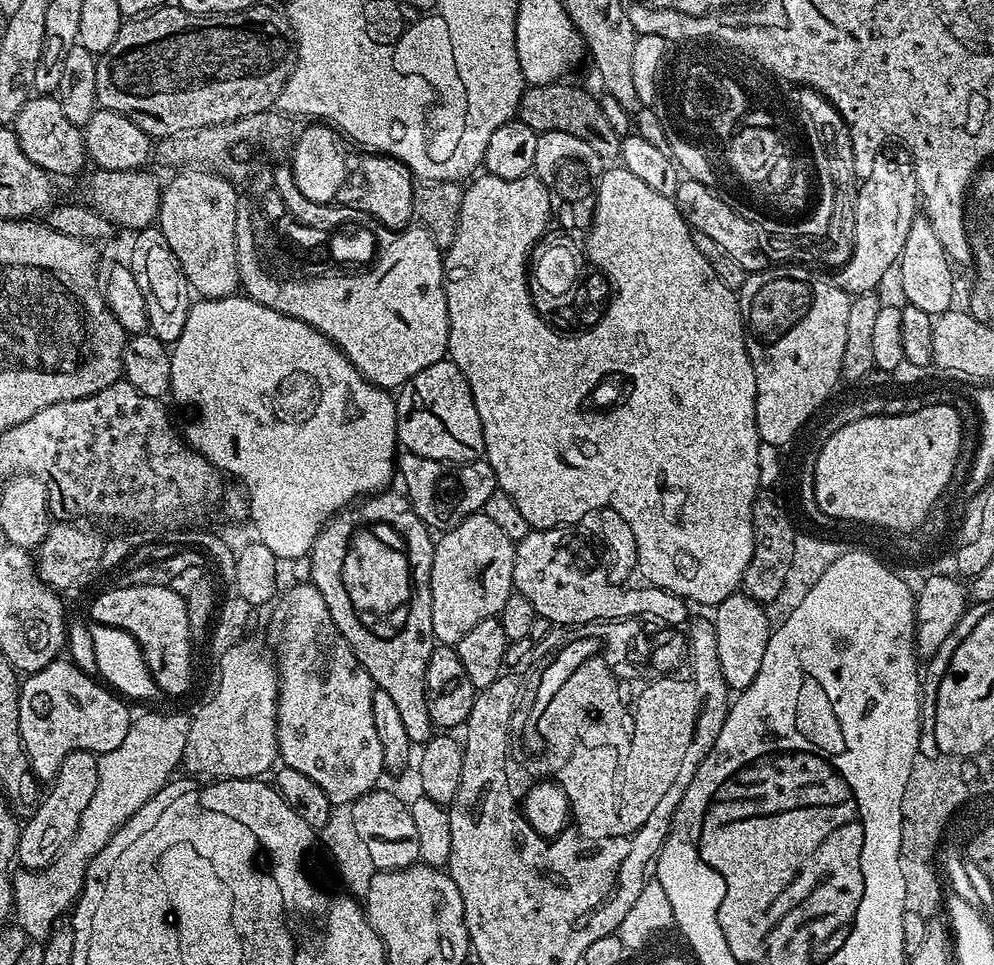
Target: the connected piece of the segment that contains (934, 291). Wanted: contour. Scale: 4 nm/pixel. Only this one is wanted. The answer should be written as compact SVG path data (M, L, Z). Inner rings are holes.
M918 214L914 222L910 222L910 234L906 234L906 246L902 246L902 254L898 261L900 272L900 288L904 291L904 300L918 306L918 310L926 310L930 317L941 316L953 307L952 295L956 292L956 284L952 281L953 261L948 259L942 242L938 242L938 234L934 234L934 226L930 226L927 216Z

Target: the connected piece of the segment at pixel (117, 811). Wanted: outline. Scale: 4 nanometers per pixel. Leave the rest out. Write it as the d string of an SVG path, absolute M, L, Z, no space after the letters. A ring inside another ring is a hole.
M148 712L145 716L137 715L132 721L130 730L123 740L122 746L117 746L115 750L99 753L98 756L98 790L94 790L94 798L90 798L90 806L82 810L82 818L78 822L78 830L74 838L60 852L56 863L48 868L37 868L35 870L20 870L12 877L14 886L14 920L19 928L28 938L41 936L47 938L52 935L58 922L56 919L60 915L67 913L80 899L80 894L84 890L84 879L90 875L88 868L92 864L92 859L107 846L113 843L116 831L122 827L139 808L146 806L146 802L157 799L164 788L164 783L172 776L175 768L181 767L186 750L186 734L188 733L189 717L179 716L176 712Z

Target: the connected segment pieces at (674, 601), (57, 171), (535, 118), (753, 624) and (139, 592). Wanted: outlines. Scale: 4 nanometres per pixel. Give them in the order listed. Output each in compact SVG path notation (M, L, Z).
M557 528L529 530L526 538L515 541L515 546L512 587L530 602L539 619L549 620L554 626L583 626L631 618L662 622L685 622L689 619L689 605L682 596L651 586L621 586L608 580L602 571L582 570L582 566L574 566L570 550L562 544L562 534Z
M36 94L26 101L14 121L14 131L26 158L56 178L72 176L89 163L84 133L68 116L69 109L63 108L55 95Z
M553 82L550 84L534 84L525 87L518 106L515 119L520 120L530 130L536 133L561 132L562 134L574 134L574 138L582 138L582 142L594 149L601 161L612 162L620 155L621 136L614 134L606 114L602 114L602 106L599 99L591 96L584 88L575 88L568 82Z
M733 594L723 600L721 604L715 605L714 623L716 626L716 641L718 642L718 666L722 666L722 678L726 678L729 689L739 694L747 690L750 682L758 675L762 667L762 657L766 655L766 642L772 636L773 621L768 621L765 605L757 600L751 600L747 594Z
M167 584L123 585L108 588L92 600L92 620L98 624L126 630L138 642L146 666L161 693L180 696L192 688L192 655L190 620L186 602Z

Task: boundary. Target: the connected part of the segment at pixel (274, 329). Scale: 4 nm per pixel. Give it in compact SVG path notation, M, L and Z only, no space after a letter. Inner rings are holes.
M237 294L218 298L217 300L197 299L192 309L186 314L186 327L170 351L170 400L180 407L184 415L182 435L190 447L202 454L215 466L228 472L243 486L247 492L250 511L250 523L256 527L255 535L276 555L277 561L296 560L299 556L307 557L312 544L318 538L324 525L345 508L357 503L358 498L367 498L377 492L383 492L394 480L398 468L398 441L396 438L396 401L385 389L372 384L358 369L349 362L346 354L333 342L327 340L321 332L306 326L306 322L298 322L298 318L290 318L286 314L278 314L278 310L270 310L270 306L259 304L249 296Z

